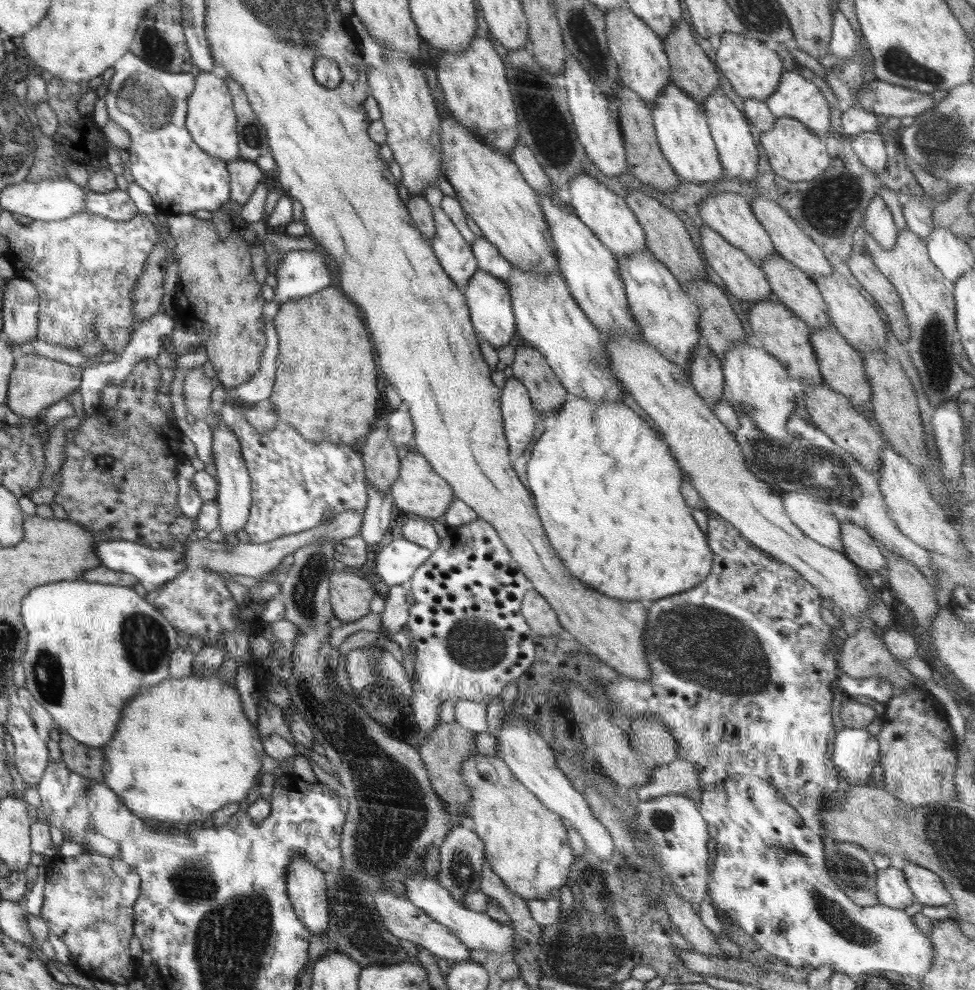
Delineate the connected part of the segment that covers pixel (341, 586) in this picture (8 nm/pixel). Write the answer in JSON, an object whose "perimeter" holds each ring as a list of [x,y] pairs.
{"perimeter":[[[334,572],[330,575],[329,602],[333,615],[342,624],[354,623],[370,613],[370,602],[377,594],[374,586],[361,574],[348,572]]]}

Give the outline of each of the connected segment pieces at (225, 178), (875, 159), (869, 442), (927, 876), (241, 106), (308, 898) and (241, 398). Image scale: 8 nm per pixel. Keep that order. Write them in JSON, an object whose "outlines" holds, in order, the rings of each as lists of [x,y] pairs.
{"outlines":[[[[126,52],[113,66],[114,75],[104,87],[103,96],[108,112],[108,120],[120,125],[130,136],[130,159],[126,167],[134,176],[134,182],[150,193],[158,213],[167,219],[174,216],[193,214],[195,211],[216,211],[229,202],[230,175],[227,161],[210,157],[192,141],[185,127],[187,101],[194,91],[195,77],[188,72],[170,73],[152,68],[136,53]]],[[[878,132],[860,133],[851,140],[851,148],[860,162],[876,174],[887,167],[883,136]]],[[[823,380],[818,384],[804,387],[802,398],[813,423],[838,446],[850,452],[864,469],[876,474],[877,468],[881,466],[879,453],[883,452],[883,448],[888,445],[881,437],[880,431],[874,430],[872,424],[853,406],[849,398],[834,392]]],[[[904,861],[901,871],[916,901],[928,906],[952,903],[952,898],[943,885],[943,880],[931,870],[913,862]]],[[[230,77],[223,78],[232,95],[233,112],[237,118],[237,138],[239,159],[256,161],[260,156],[271,154],[267,130],[252,112],[246,92]]],[[[296,857],[287,868],[286,888],[296,916],[312,935],[319,935],[328,928],[328,900],[324,871],[316,868],[308,859]]],[[[264,317],[264,322],[267,345],[262,352],[259,369],[248,382],[240,384],[239,387],[225,387],[228,390],[228,395],[225,398],[224,407],[218,413],[220,418],[231,426],[231,429],[238,437],[241,444],[241,453],[250,473],[252,500],[250,514],[243,530],[250,537],[250,542],[256,544],[269,543],[271,540],[280,539],[283,536],[297,535],[299,532],[309,531],[321,524],[327,510],[333,510],[336,514],[345,510],[363,512],[368,502],[363,460],[356,445],[308,440],[295,427],[284,422],[278,422],[274,428],[270,429],[270,432],[258,432],[247,421],[243,408],[268,398],[271,395],[275,381],[278,335],[272,321],[268,321]]]]}

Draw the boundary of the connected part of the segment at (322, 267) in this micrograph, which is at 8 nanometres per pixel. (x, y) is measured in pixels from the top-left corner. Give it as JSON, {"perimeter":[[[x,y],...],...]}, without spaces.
{"perimeter":[[[319,250],[284,252],[276,270],[275,299],[284,304],[293,298],[310,296],[330,287],[332,276],[325,264],[325,254]]]}

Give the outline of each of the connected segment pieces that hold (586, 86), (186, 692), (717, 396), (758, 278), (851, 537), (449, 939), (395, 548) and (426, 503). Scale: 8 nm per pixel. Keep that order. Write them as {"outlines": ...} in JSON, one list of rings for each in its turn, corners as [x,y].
{"outlines":[[[[569,54],[565,57],[565,70],[562,73],[565,80],[567,104],[572,117],[572,127],[577,134],[577,140],[584,148],[587,157],[592,160],[598,170],[606,176],[620,176],[629,168],[624,152],[623,136],[616,113],[609,110],[608,100],[596,83],[586,73],[586,69]]],[[[219,668],[212,672],[212,676],[204,678],[196,676],[193,671],[186,678],[168,678],[143,691],[140,696],[132,700],[134,704],[130,704],[130,708],[124,708],[122,714],[122,728],[118,728],[118,736],[114,737],[114,744],[106,744],[102,746],[104,755],[104,764],[102,767],[103,783],[115,792],[126,808],[129,808],[133,813],[145,819],[158,819],[161,821],[170,821],[174,823],[189,824],[196,820],[205,821],[206,818],[211,818],[219,808],[226,804],[240,803],[247,797],[248,790],[255,786],[256,775],[261,771],[262,758],[264,758],[265,750],[260,731],[257,731],[250,721],[244,715],[240,694],[236,688],[224,684],[218,673]]],[[[702,341],[695,346],[690,357],[689,376],[694,390],[713,408],[723,398],[724,375],[722,360]]],[[[706,225],[701,227],[701,238],[704,257],[706,257],[708,264],[712,266],[712,270],[722,278],[726,288],[730,290],[730,294],[744,301],[746,305],[768,300],[773,295],[773,290],[763,268],[754,264],[745,252],[724,240],[718,232]]],[[[849,521],[841,522],[840,528],[844,543],[842,553],[854,565],[872,574],[886,570],[881,548],[864,528]]],[[[378,892],[374,896],[378,914],[383,918],[387,929],[398,938],[412,941],[416,946],[424,947],[437,957],[446,958],[450,965],[470,961],[471,948],[466,946],[447,926],[432,920],[428,914],[414,906],[405,896],[396,896],[394,892]]],[[[404,537],[381,546],[371,556],[376,573],[388,587],[407,585],[414,572],[431,556],[429,548],[406,540]]],[[[413,450],[401,459],[398,478],[391,486],[391,496],[402,511],[431,521],[441,520],[455,498],[453,488],[431,467],[426,457]]]]}

